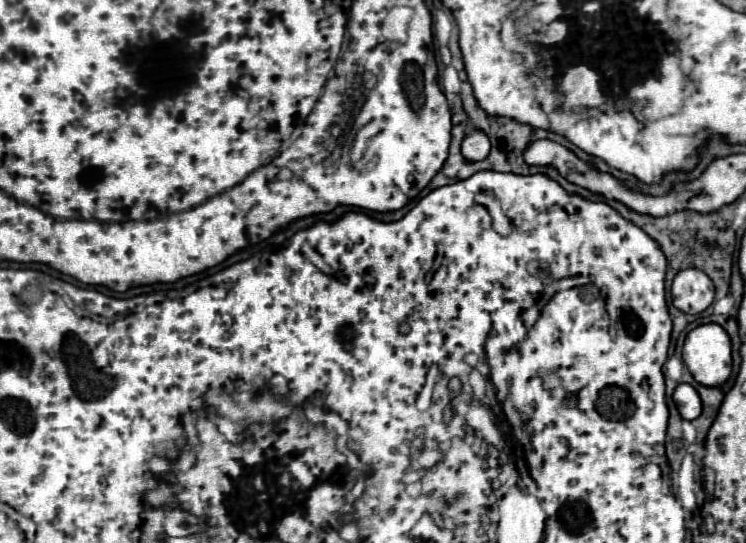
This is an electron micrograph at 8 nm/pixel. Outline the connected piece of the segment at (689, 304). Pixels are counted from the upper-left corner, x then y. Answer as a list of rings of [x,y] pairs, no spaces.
[[[686,268],[672,282],[672,304],[684,314],[700,314],[714,300],[714,284],[706,272]]]

